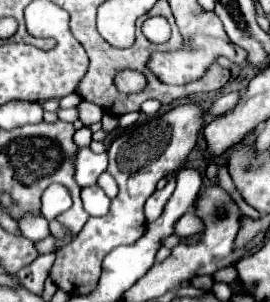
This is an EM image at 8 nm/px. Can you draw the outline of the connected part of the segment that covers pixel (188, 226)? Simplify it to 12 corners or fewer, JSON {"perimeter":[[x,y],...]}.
{"perimeter":[[186,213],[174,233],[180,237],[194,235],[204,223],[194,213]]}

